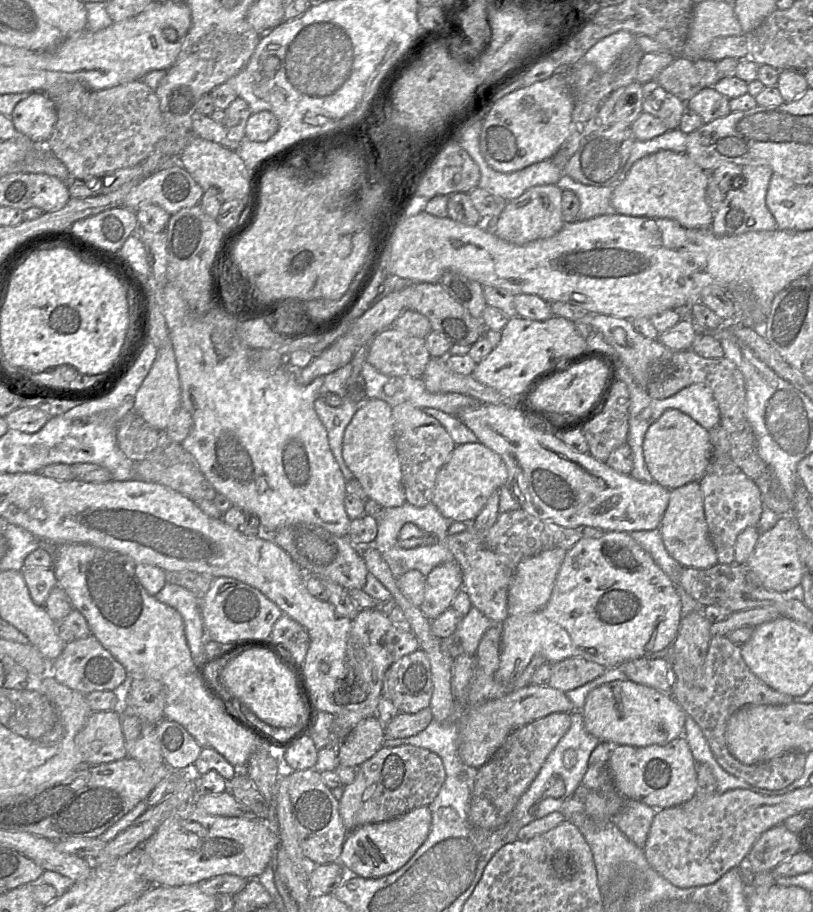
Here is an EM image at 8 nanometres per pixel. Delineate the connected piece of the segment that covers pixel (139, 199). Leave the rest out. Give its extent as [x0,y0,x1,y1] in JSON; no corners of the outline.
[122,158,203,215]

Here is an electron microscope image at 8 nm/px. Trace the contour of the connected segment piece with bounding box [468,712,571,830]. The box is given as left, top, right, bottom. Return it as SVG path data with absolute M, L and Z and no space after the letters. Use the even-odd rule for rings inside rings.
M558 712L512 731L493 756L477 769L469 799L469 823L484 830L494 830L505 824L516 803L534 781L545 760L570 725L571 714Z

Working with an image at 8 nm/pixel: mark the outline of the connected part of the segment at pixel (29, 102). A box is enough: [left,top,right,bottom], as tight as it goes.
[10,92,57,143]

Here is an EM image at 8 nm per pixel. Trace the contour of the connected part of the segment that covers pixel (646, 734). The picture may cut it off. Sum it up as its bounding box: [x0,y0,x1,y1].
[581,680,687,747]

